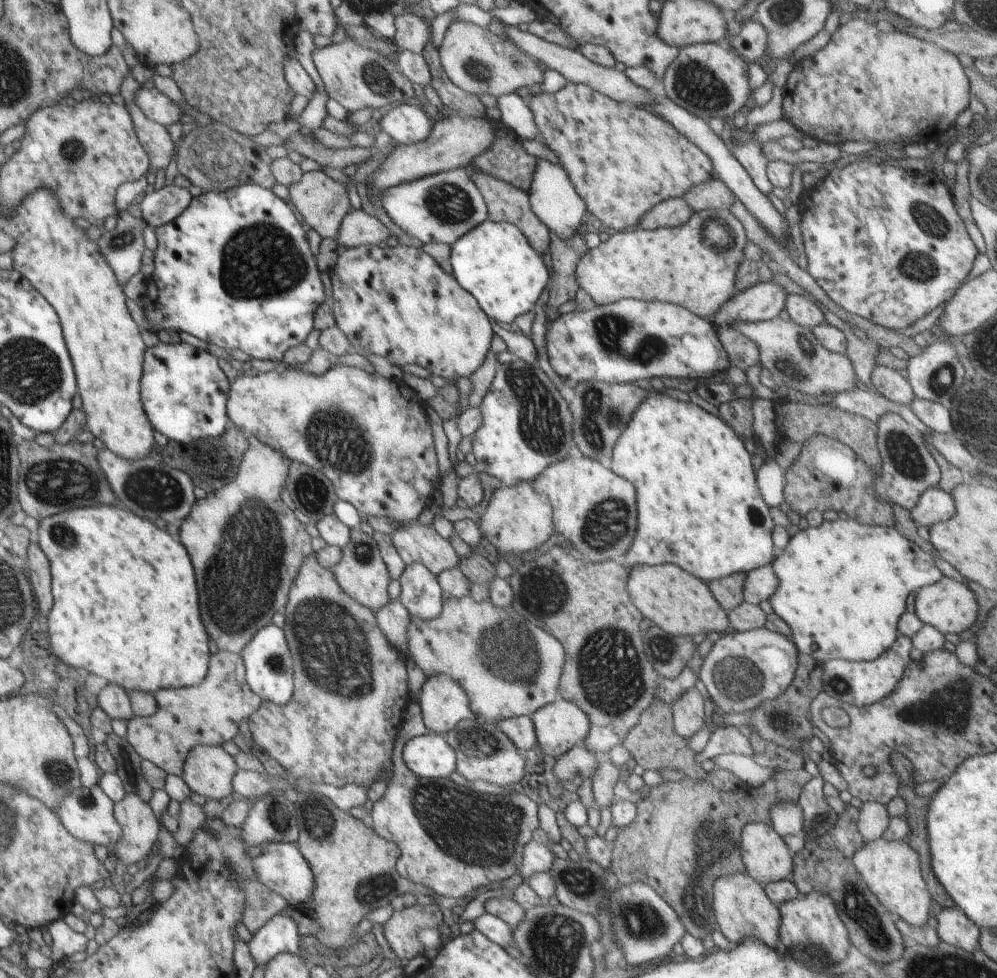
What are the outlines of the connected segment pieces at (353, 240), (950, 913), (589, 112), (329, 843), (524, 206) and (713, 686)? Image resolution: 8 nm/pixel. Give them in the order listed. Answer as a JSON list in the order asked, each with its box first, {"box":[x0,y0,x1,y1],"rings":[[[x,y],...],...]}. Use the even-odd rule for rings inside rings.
[{"box":[335,208,391,249],"rings":[[[352,208],[343,218],[335,238],[340,249],[362,245],[378,245],[391,236],[388,228],[376,217],[366,214],[363,209]]]},{"box":[937,908,980,952],"rings":[[[942,908],[937,915],[937,934],[941,942],[946,942],[966,952],[979,948],[980,929],[960,908]]]},{"box":[528,82,716,233],"rings":[[[573,82],[554,94],[541,93],[528,100],[541,138],[568,172],[587,211],[611,233],[636,229],[642,216],[650,214],[660,202],[682,198],[692,186],[716,178],[710,158],[667,120],[647,108],[616,102],[585,84]]]},{"box":[295,794,413,951],"rings":[[[311,794],[297,805],[297,815],[300,836],[295,844],[314,874],[312,900],[300,911],[320,924],[317,938],[324,946],[339,951],[342,946],[358,944],[356,926],[366,914],[413,890],[413,884],[396,870],[401,850],[326,796]]]},{"box":[471,172,550,254],"rings":[[[474,172],[471,175],[472,182],[476,185],[476,188],[482,193],[482,198],[487,206],[488,220],[497,223],[512,223],[530,242],[530,246],[538,252],[543,254],[549,250],[550,244],[550,231],[546,228],[545,224],[542,224],[538,220],[536,214],[532,212],[532,208],[529,202],[529,193],[522,189],[512,186],[500,178],[492,178],[490,174],[484,174],[484,172]]]},{"box":[700,627,798,713],"rings":[[[766,627],[754,630],[730,632],[722,635],[710,650],[700,668],[700,679],[704,682],[712,700],[721,705],[723,713],[752,712],[767,701],[774,700],[782,694],[792,682],[798,668],[798,650],[786,636],[772,632]]]}]

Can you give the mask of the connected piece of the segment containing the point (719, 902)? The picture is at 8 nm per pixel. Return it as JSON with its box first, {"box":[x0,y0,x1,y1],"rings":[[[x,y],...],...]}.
{"box":[713,872,781,949],"rings":[[[747,872],[721,876],[714,881],[713,914],[717,927],[730,942],[740,944],[746,938],[758,938],[768,948],[776,949],[779,940],[781,914],[764,892],[764,886],[756,882]]]}

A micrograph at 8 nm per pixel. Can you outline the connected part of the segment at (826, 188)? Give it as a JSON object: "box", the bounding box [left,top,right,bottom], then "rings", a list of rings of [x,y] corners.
{"box":[800,157,978,330],"rings":[[[857,157],[855,159],[842,162],[835,166],[815,188],[805,191],[803,201],[801,202],[801,225],[800,231],[803,237],[804,254],[807,257],[807,271],[816,284],[833,300],[833,302],[844,308],[850,314],[862,316],[888,330],[900,330],[914,324],[917,320],[923,318],[935,308],[948,302],[956,291],[965,283],[974,258],[978,254],[976,244],[970,239],[970,234],[960,214],[954,208],[952,201],[952,189],[944,185],[936,174],[927,173],[922,175],[904,170],[902,167],[892,166],[890,163],[876,164],[868,158]]]}

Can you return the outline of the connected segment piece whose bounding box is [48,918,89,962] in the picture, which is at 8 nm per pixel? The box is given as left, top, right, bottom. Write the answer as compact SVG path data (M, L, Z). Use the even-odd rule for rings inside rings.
M63 918L48 927L52 936L51 957L55 962L67 960L75 952L84 952L88 945L88 938L84 933L74 932Z

